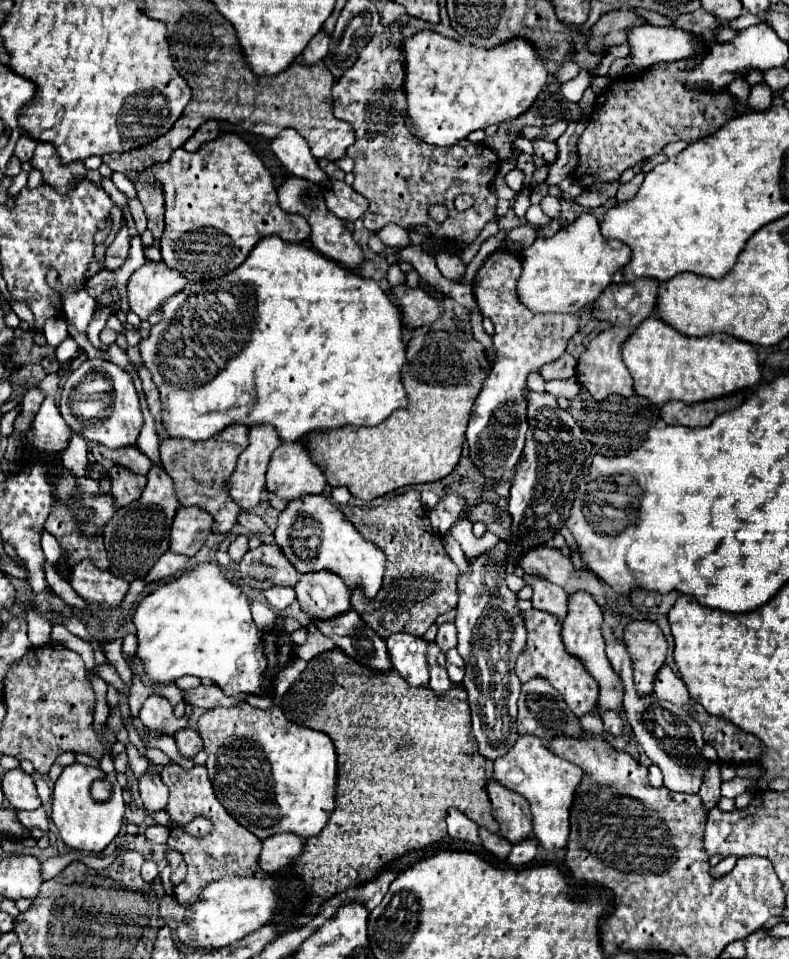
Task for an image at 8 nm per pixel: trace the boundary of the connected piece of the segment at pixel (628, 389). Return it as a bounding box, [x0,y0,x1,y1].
[577,326,633,400]

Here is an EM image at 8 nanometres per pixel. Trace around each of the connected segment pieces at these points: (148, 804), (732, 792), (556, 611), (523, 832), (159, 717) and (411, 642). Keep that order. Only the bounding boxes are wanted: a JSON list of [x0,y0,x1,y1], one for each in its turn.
[[139,768,169,814],[721,778,753,798],[523,574,569,620],[487,780,533,844],[139,696,185,734],[387,634,429,686]]

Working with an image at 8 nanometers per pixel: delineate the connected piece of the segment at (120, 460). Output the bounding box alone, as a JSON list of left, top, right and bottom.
[99,446,153,476]

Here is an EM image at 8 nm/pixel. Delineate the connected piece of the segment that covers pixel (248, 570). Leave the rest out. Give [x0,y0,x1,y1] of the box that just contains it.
[239,544,299,590]

